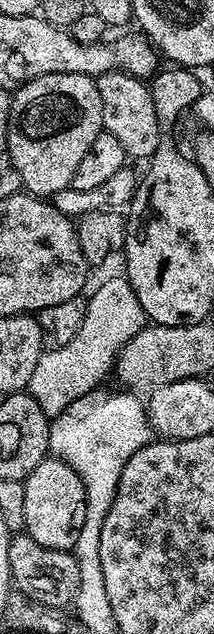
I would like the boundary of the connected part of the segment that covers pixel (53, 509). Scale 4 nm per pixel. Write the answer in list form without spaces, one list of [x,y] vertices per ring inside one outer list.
[[[49,456],[33,468],[23,484],[26,492],[26,533],[42,548],[71,551],[86,520],[86,496],[79,476],[62,459]]]

